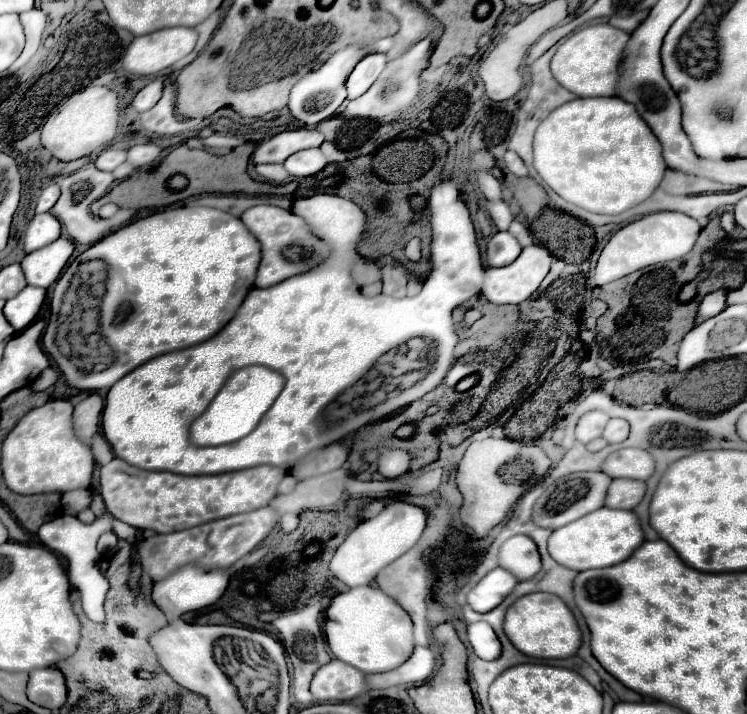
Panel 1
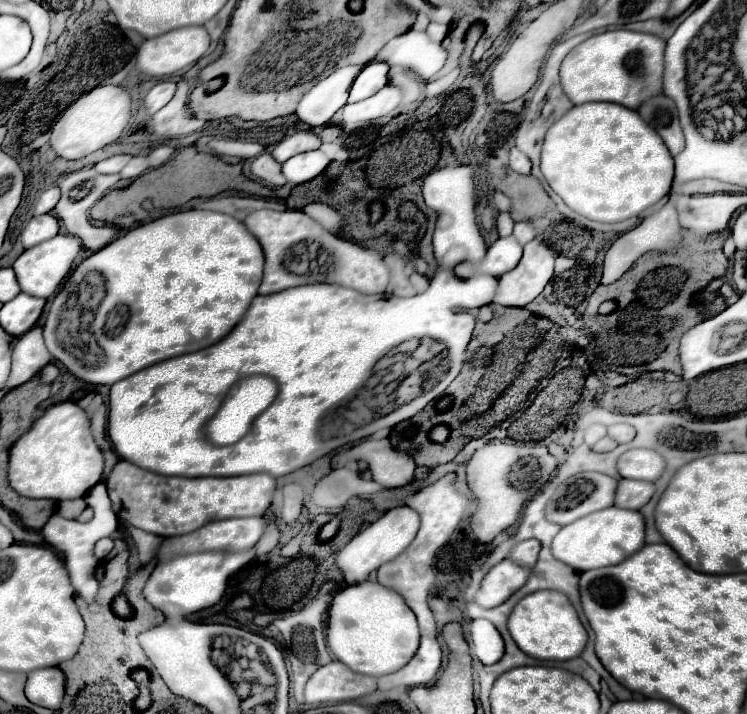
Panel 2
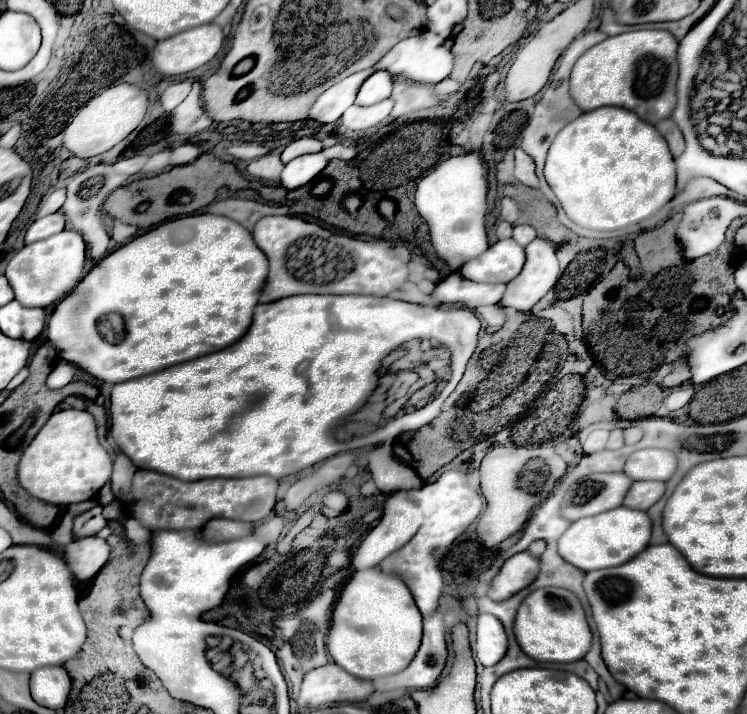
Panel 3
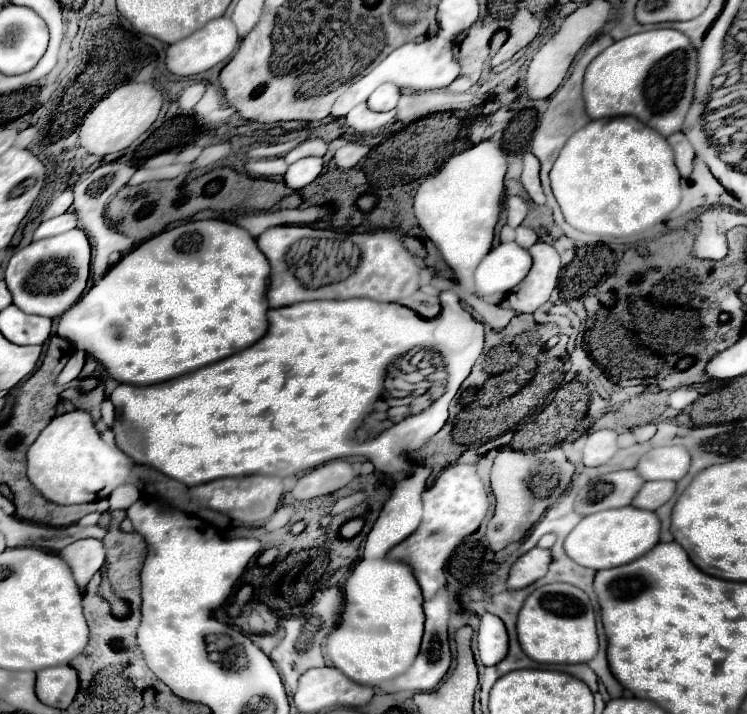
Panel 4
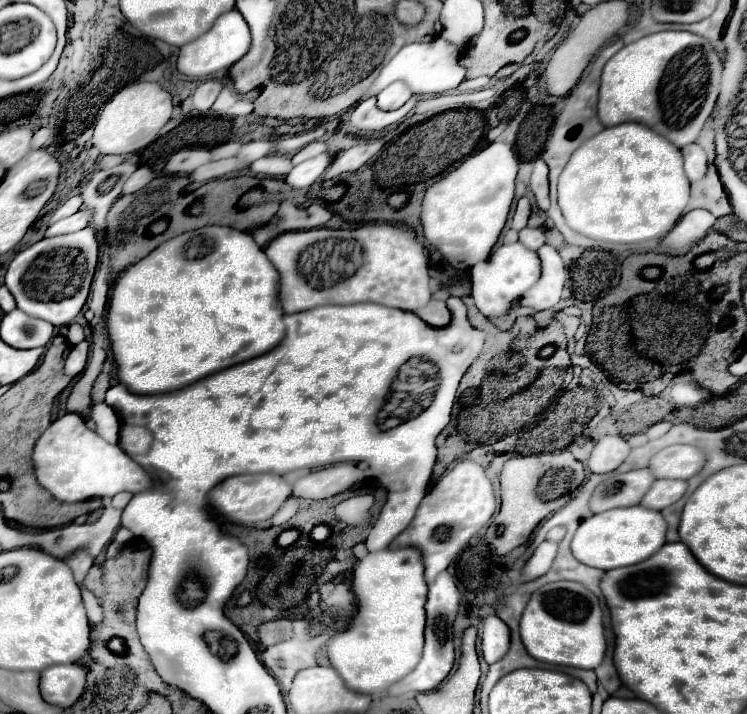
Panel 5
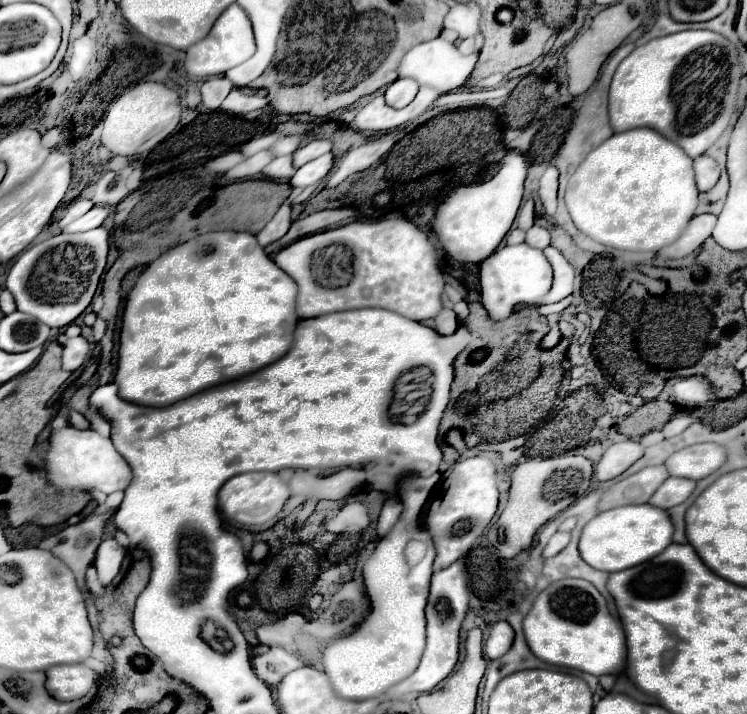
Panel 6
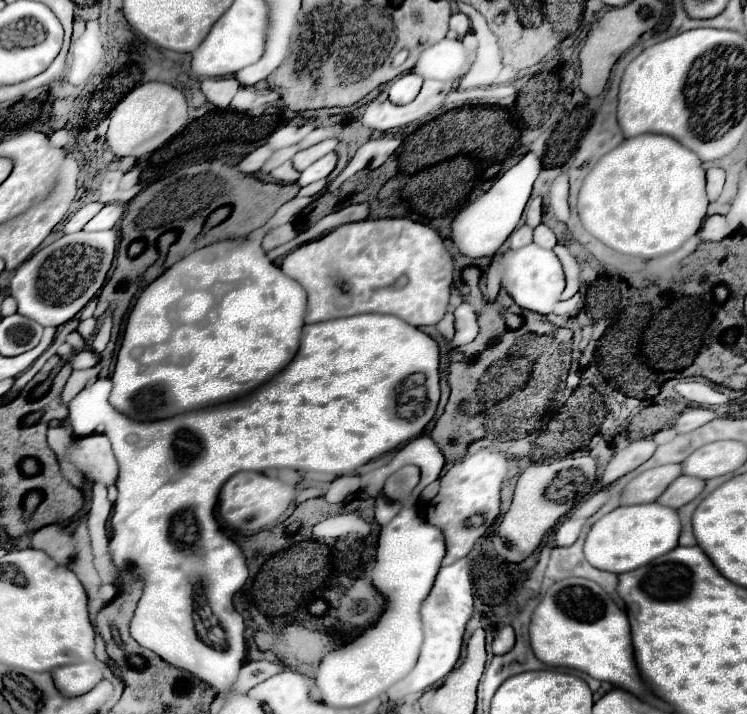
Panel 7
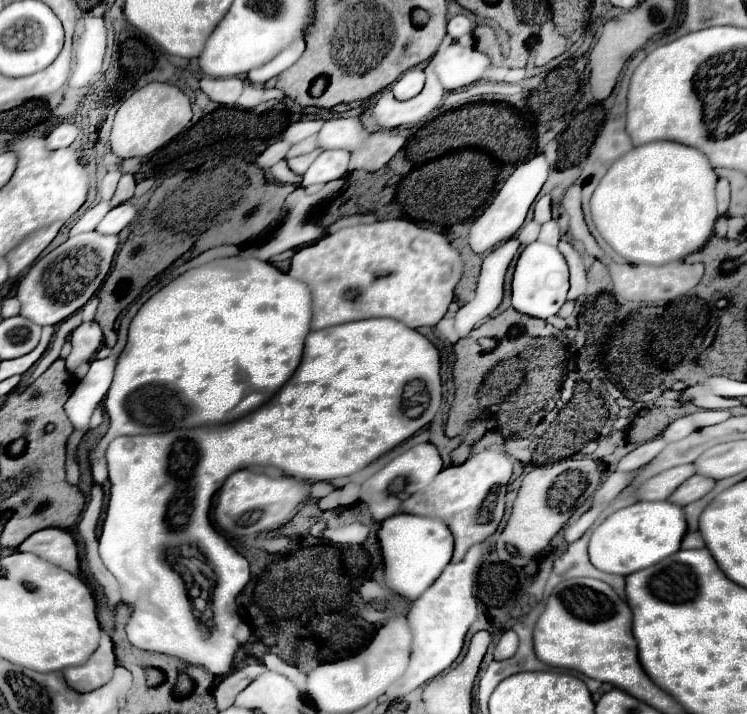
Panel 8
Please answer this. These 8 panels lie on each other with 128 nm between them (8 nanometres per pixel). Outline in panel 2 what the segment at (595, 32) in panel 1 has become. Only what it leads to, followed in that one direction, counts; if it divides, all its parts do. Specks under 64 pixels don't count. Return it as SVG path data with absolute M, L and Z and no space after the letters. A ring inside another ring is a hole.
M606 30L580 42L560 64L560 82L574 104L616 102L638 110L638 106L662 92L664 40L654 34L632 30Z

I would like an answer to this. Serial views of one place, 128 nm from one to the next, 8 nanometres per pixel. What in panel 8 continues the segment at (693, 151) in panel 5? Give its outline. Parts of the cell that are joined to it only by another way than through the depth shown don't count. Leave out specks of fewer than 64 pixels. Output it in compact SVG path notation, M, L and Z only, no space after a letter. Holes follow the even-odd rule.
M718 178L718 184L716 184L716 202L718 202L718 212L724 214L726 208L728 208L728 202L730 202L730 186L728 186L726 178Z

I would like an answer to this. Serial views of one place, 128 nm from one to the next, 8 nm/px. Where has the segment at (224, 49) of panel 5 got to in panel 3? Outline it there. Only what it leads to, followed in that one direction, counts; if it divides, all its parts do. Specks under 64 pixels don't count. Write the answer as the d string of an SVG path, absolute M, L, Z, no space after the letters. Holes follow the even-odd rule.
M204 24L156 42L150 62L160 74L178 76L210 62L222 50L222 44L222 28L216 24Z

